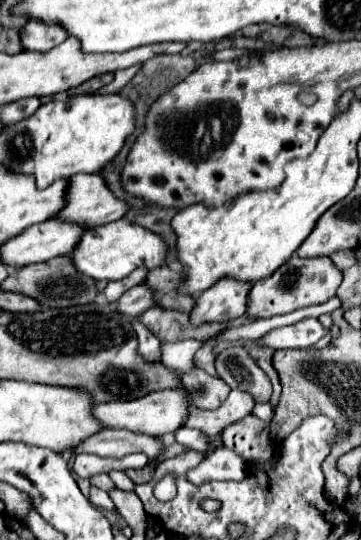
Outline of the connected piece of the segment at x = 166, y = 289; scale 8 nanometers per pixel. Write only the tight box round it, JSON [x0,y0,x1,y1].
[144,266,194,312]

